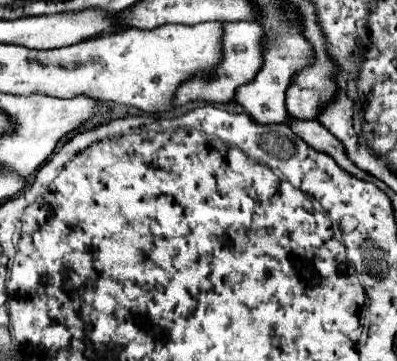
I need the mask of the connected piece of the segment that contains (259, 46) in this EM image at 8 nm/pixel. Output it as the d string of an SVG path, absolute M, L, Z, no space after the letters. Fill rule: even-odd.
M230 22L224 24L224 46L226 46L226 58L222 60L222 66L218 66L214 80L202 80L192 78L178 90L178 100L174 100L176 106L182 106L192 100L204 100L204 102L218 102L218 104L230 104L234 102L236 90L244 84L250 84L258 72L264 66L264 52L266 52L266 32L258 22Z

